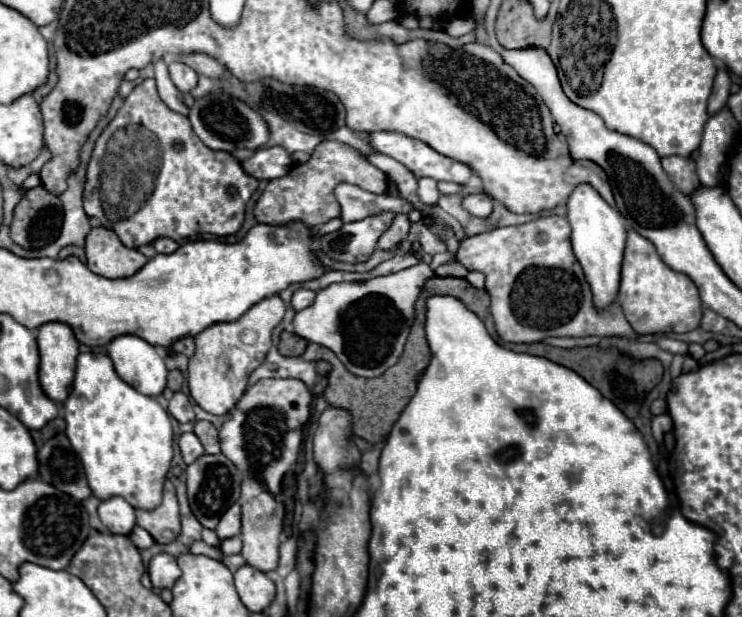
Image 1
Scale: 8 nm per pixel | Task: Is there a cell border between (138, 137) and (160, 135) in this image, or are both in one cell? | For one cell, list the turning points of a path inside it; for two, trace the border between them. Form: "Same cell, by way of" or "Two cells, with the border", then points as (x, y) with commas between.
Same cell, by way of (163, 143)

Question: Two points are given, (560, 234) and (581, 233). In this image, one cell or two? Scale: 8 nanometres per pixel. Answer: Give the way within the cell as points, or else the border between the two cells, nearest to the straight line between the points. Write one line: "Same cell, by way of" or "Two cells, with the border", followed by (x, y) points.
Two cells, with the border (566, 216), (571, 227), (573, 252), (590, 286), (596, 309), (602, 310), (617, 302)

